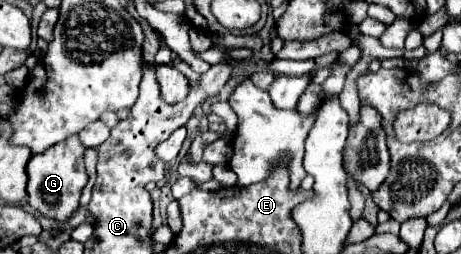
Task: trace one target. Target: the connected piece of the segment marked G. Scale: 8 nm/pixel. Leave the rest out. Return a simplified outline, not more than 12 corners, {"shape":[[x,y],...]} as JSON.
{"shape":[[79,138],[27,164],[29,204],[65,222],[87,184]]}

